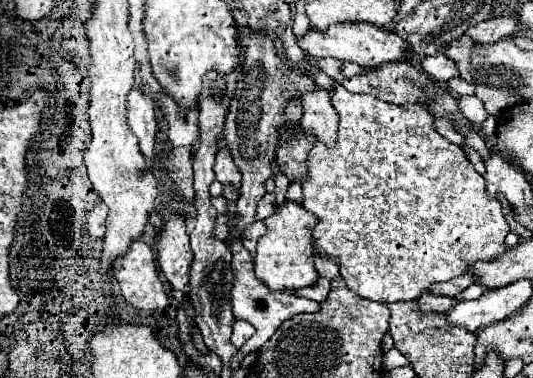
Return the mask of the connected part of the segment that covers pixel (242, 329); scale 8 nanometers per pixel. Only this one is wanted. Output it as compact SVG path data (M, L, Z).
M233 321L233 335L231 335L231 343L239 349L241 345L245 345L245 341L255 333L253 325L249 325L247 321Z

